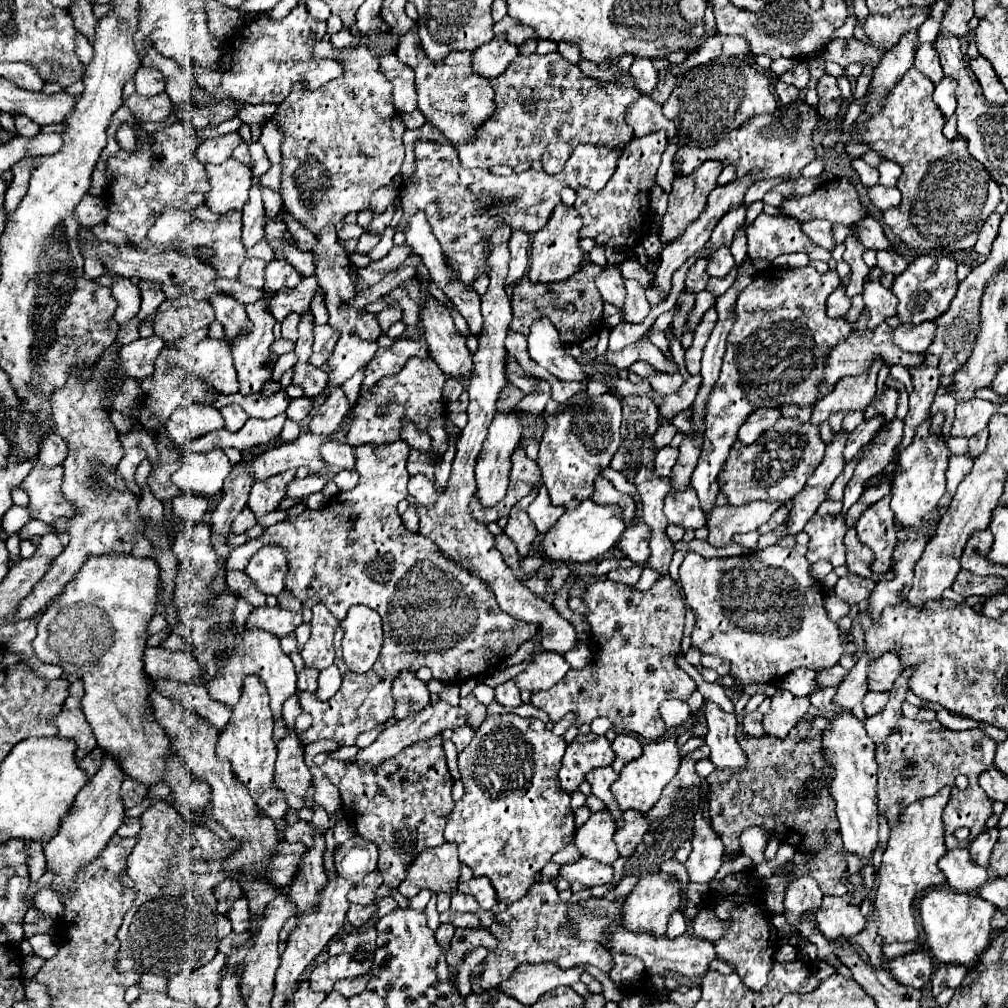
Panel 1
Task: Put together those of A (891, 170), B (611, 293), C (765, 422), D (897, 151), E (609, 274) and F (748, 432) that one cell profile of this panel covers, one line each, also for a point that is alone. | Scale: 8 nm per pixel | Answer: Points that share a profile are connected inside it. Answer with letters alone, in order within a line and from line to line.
A
B E
C F
D

